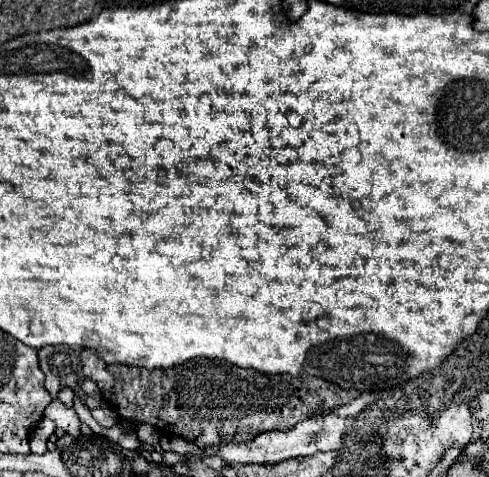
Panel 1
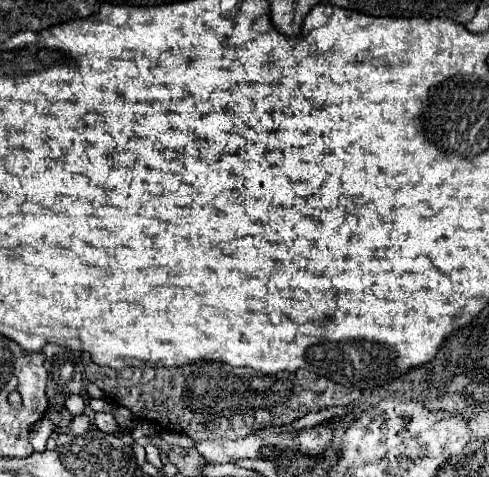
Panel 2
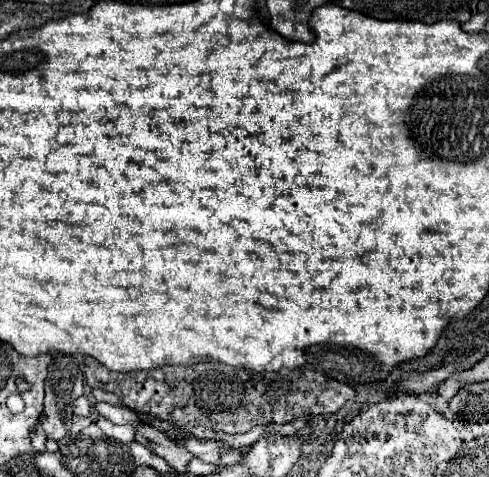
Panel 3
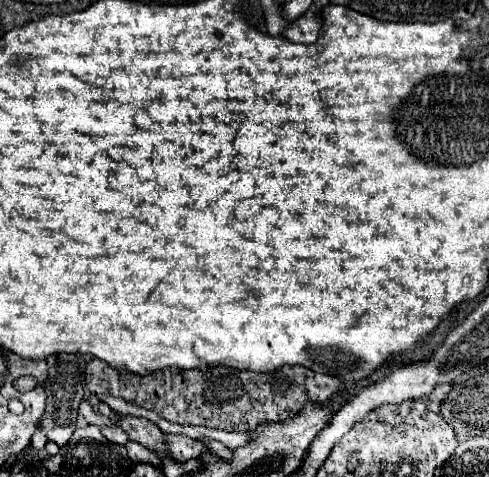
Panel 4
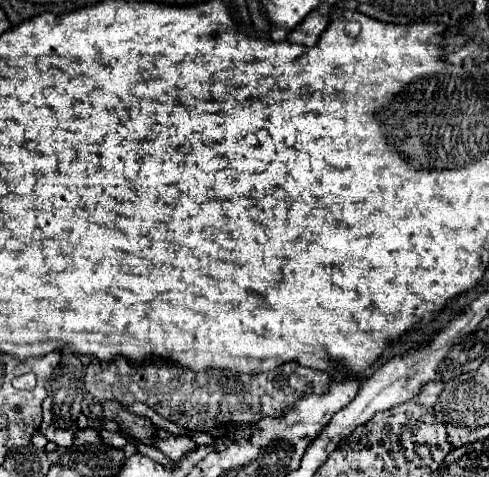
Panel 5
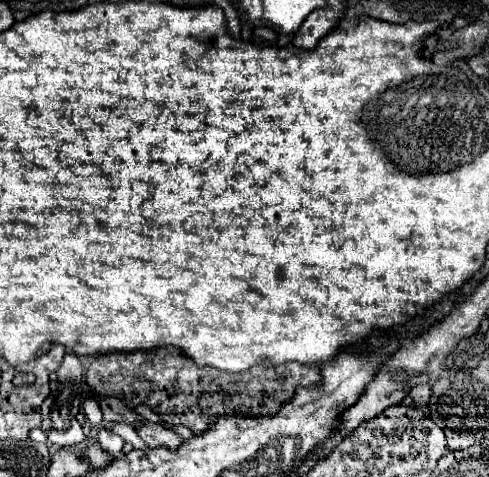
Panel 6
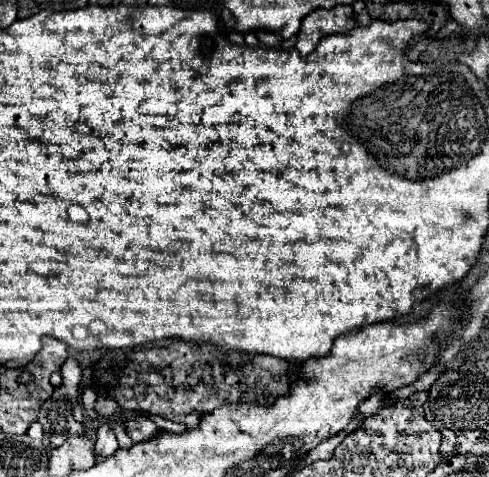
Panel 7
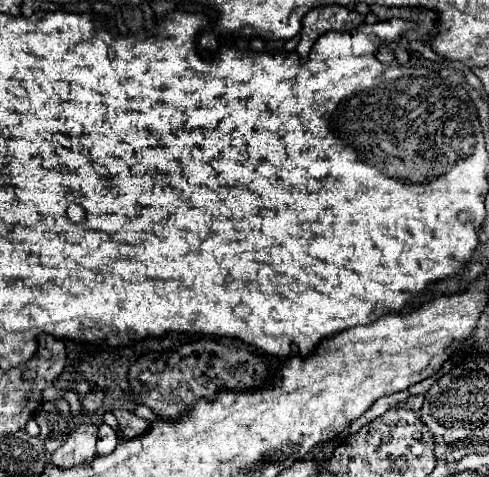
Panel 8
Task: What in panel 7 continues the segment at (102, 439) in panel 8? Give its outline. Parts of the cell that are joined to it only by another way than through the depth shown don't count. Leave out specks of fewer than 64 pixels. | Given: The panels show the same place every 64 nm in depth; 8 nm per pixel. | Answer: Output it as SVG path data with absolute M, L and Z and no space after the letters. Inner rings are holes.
M108 422L100 424L96 432L96 454L98 456L112 456L118 450L118 440Z

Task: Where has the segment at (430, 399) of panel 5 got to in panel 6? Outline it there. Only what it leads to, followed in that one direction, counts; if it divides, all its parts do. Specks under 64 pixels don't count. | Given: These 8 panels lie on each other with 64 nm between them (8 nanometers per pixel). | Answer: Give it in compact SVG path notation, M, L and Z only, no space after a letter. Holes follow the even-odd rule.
M430 384L412 388L412 390L410 390L410 398L412 398L412 402L414 402L414 404L418 404L418 406L428 404L428 400L430 400Z

